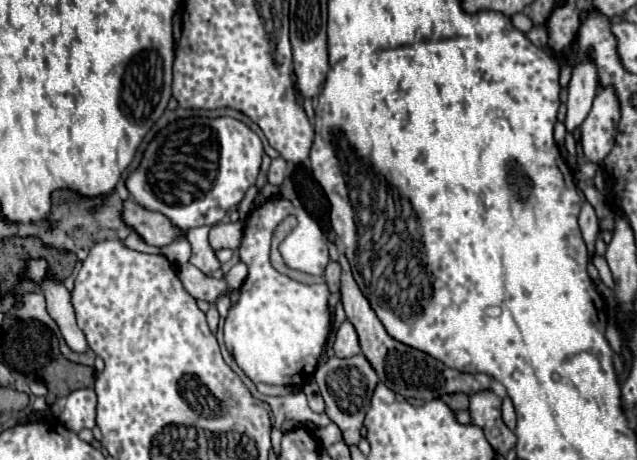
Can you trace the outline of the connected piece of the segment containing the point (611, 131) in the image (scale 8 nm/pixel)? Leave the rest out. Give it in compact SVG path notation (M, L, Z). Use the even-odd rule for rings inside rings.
M601 89L581 125L581 147L589 161L603 163L613 147L619 117L619 101L613 89Z

